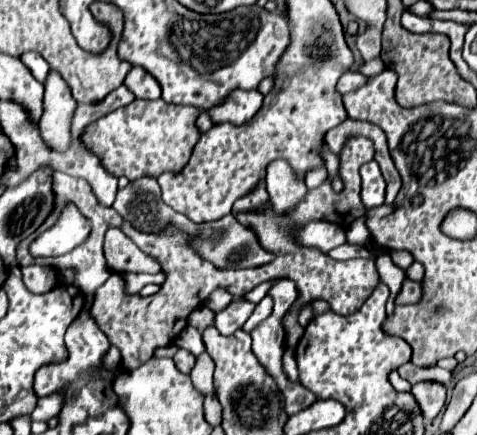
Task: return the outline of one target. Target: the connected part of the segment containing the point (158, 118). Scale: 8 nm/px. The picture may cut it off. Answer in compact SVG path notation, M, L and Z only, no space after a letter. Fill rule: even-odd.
M135 99L123 109L117 109L85 127L81 133L81 145L97 155L101 165L117 179L127 177L129 181L137 181L145 175L157 179L165 171L181 171L189 161L191 151L201 137L195 127L197 115L199 111L195 107L173 105L163 99Z

